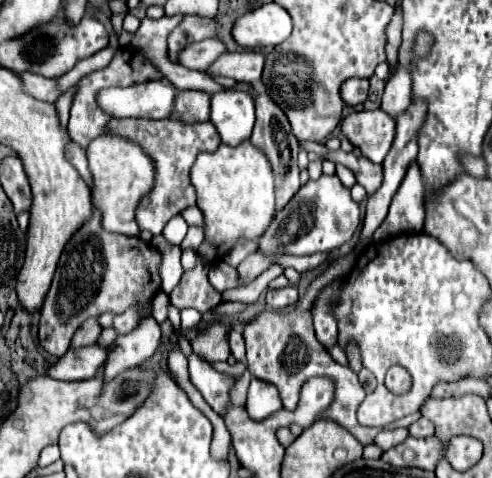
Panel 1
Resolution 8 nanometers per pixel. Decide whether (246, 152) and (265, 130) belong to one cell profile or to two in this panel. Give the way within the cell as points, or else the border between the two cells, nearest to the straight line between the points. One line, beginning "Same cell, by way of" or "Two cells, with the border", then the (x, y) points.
Two cells, with the border (249, 139), (253, 146), (260, 148), (265, 153), (265, 156), (268, 156), (269, 164), (273, 171), (275, 183), (275, 216)

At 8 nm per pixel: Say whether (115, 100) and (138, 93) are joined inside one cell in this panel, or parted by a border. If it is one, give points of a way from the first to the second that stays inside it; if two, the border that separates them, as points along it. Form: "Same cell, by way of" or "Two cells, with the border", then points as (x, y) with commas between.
Same cell, by way of (126, 97)

